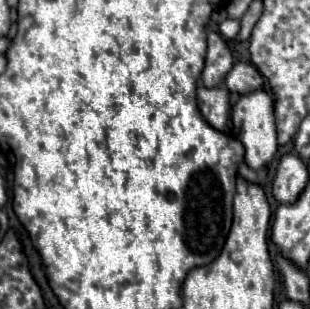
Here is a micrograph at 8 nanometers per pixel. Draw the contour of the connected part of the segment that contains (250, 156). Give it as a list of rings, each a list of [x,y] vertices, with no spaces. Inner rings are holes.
[[[260,90],[260,92],[254,92],[254,94],[242,96],[232,110],[232,122],[234,122],[234,136],[246,148],[244,162],[252,170],[260,170],[260,168],[268,166],[272,162],[276,150],[278,150],[276,126],[274,126],[274,104],[272,104],[270,94],[266,90]]]

